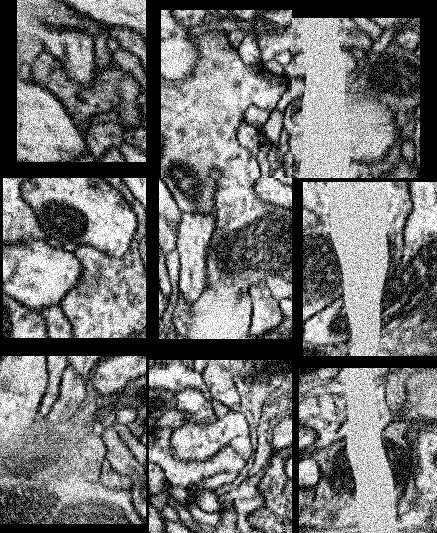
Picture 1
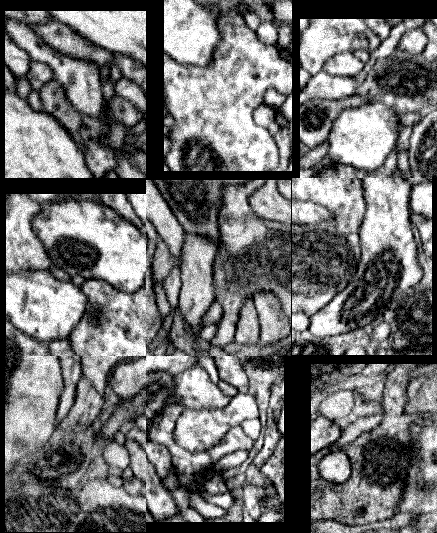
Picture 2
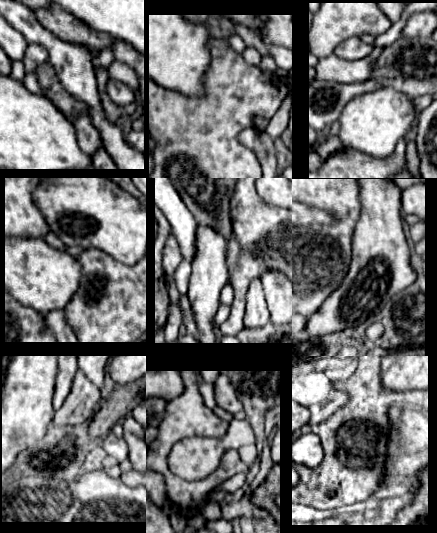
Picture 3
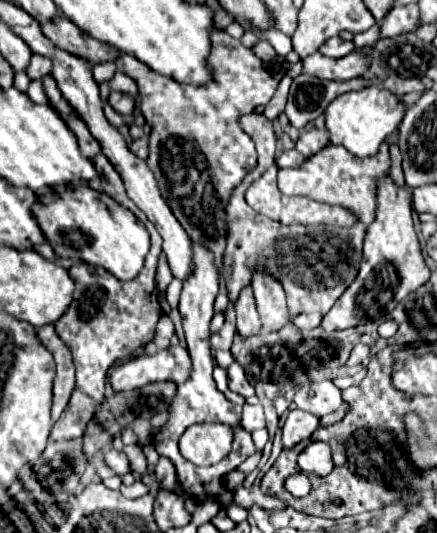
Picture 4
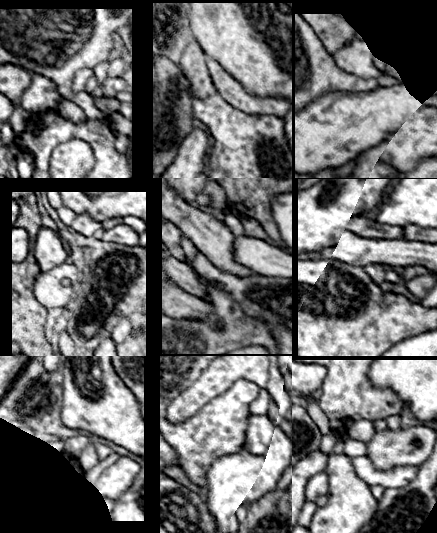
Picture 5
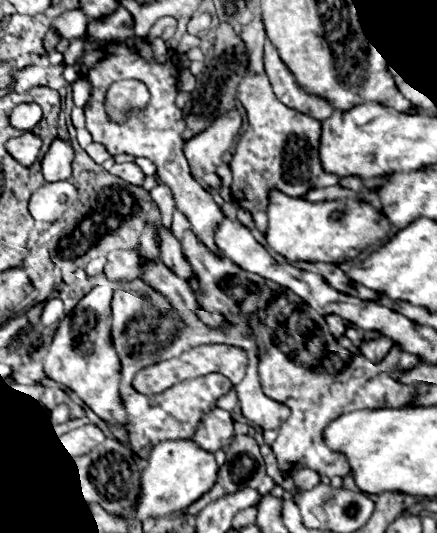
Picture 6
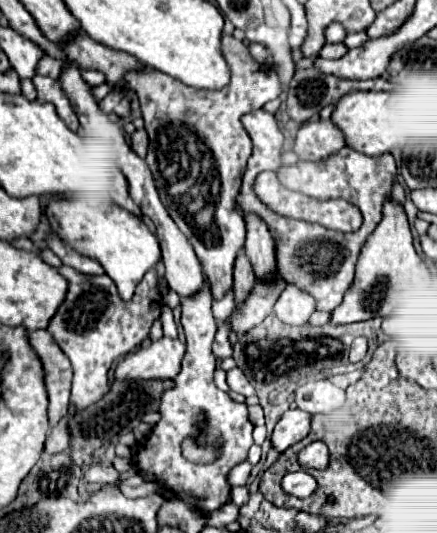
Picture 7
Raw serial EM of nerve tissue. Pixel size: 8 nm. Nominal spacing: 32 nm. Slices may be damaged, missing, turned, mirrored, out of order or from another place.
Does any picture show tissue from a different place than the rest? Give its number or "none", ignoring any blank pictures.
none

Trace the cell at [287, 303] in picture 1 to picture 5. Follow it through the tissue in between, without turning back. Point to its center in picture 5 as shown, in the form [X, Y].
[122, 329]

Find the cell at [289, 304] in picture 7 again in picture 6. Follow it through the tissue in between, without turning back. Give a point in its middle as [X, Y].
[120, 264]

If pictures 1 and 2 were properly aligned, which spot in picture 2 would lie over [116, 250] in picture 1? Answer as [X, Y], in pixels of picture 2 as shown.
[128, 283]

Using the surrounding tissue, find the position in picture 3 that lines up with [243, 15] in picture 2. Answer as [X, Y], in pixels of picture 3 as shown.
[228, 37]

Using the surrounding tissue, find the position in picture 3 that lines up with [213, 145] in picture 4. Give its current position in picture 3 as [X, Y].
[216, 160]

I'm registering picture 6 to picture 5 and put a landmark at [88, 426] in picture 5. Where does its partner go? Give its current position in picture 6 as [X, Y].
[68, 383]

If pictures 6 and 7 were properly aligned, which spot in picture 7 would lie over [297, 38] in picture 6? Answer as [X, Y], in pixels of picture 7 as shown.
[25, 410]

